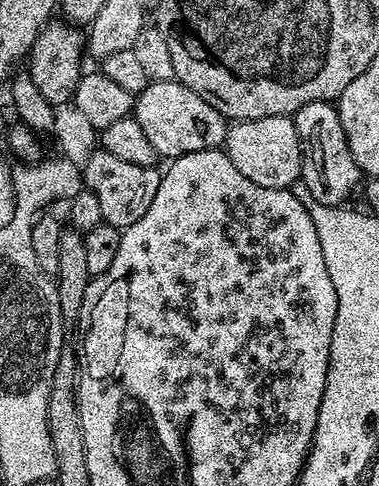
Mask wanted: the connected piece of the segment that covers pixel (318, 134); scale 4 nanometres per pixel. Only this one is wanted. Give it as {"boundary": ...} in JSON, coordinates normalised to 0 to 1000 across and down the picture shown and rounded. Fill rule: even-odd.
{"boundary":[[[826,210],[802,214],[770,239],[781,255],[781,272],[797,298],[797,364],[792,368],[858,424],[900,426],[902,416],[958,372],[955,348],[929,325],[918,305],[918,288],[908,280],[908,255],[897,255],[889,224],[865,210]]]}

